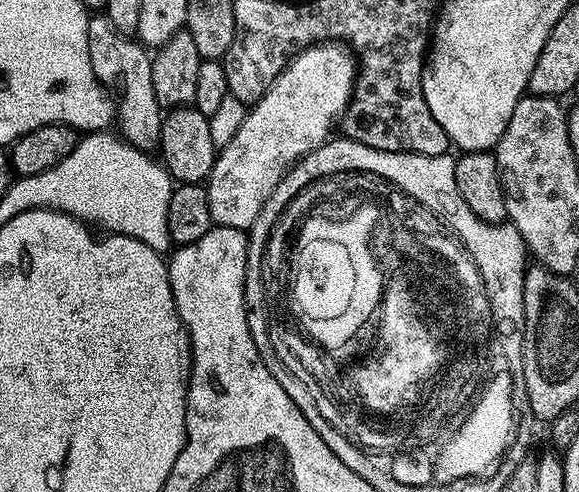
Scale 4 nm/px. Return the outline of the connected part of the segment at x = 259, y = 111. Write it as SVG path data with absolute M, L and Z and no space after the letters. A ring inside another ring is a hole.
M342 44L309 46L286 66L281 76L275 78L268 88L266 95L247 109L246 119L240 124L236 136L232 137L227 146L217 151L214 167L204 186L214 226L249 231L256 216L260 216L268 196L272 196L276 184L280 184L280 180L284 180L284 176L302 158L330 141L336 124L341 123L342 115L346 113L354 96L355 77L356 59Z

